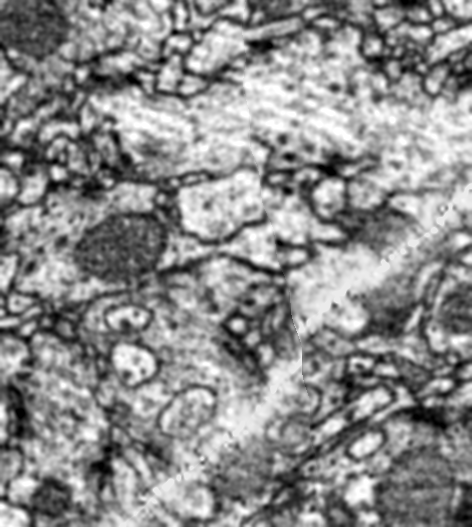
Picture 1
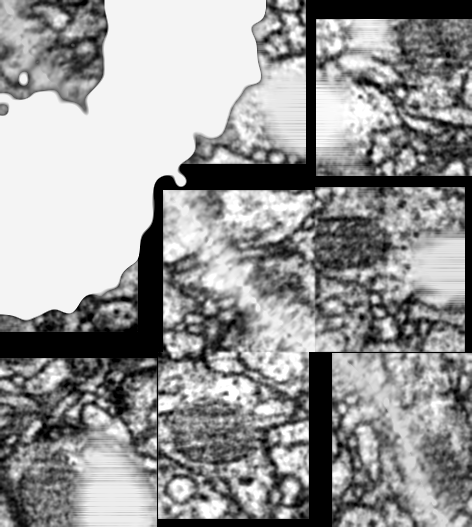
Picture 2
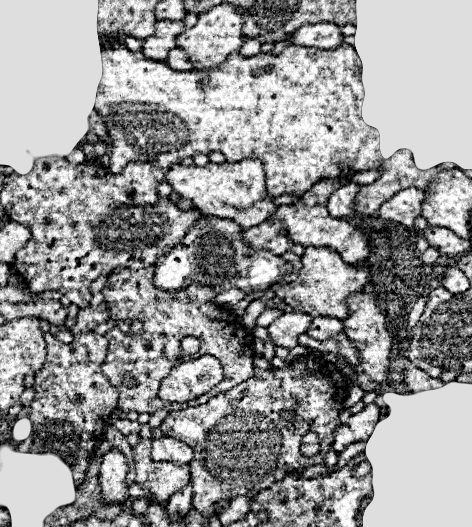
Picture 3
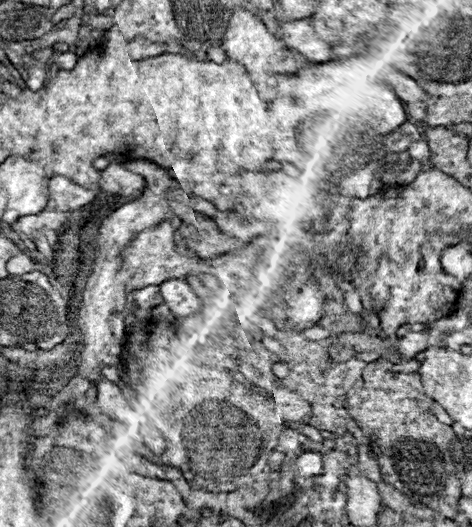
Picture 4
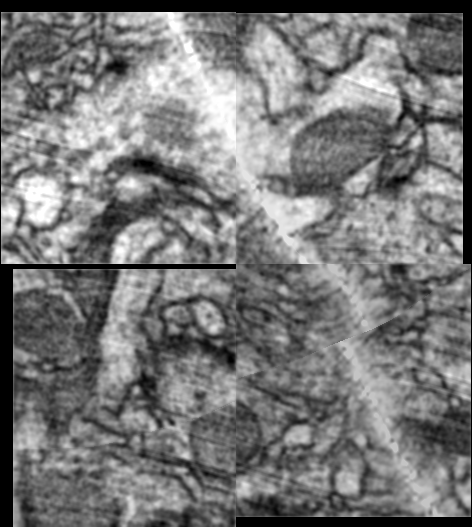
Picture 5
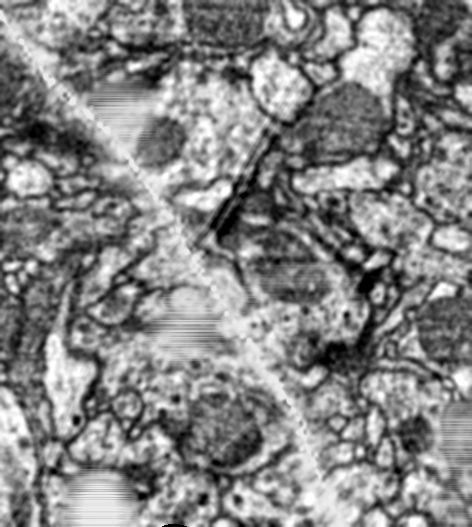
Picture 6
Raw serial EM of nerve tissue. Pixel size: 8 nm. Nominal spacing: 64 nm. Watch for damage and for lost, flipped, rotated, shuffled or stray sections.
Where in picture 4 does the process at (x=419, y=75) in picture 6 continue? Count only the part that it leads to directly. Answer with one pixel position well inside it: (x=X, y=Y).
(x=403, y=85)

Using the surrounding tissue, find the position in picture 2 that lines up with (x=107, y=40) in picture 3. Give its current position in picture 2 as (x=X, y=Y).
(x=362, y=63)

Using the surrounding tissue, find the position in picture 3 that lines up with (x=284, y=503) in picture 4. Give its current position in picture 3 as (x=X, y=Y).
(x=177, y=519)

